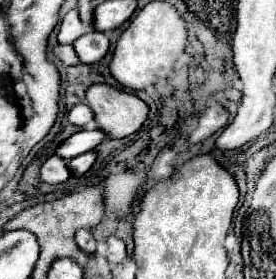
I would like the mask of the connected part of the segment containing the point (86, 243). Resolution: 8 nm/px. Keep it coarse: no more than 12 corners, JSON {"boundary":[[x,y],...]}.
{"boundary":[[88,229],[76,231],[82,251],[96,251],[96,241]]}

